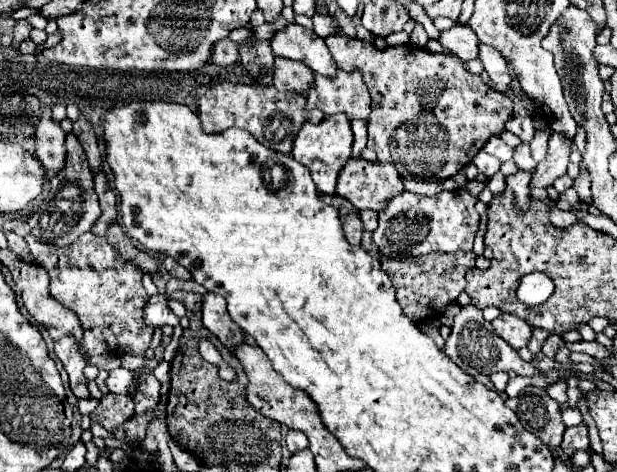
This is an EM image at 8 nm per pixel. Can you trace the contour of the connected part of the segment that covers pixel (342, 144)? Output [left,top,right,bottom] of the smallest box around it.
[292,113,352,203]

